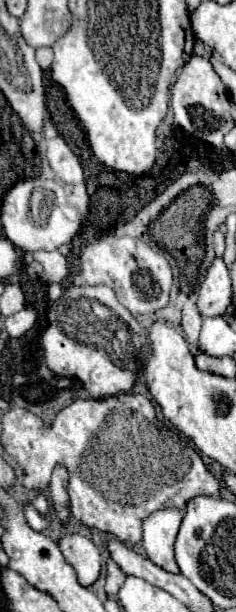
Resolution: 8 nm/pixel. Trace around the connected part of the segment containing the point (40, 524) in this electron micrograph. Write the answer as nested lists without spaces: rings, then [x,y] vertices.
[[[28,503],[28,505],[24,505],[22,507],[24,509],[24,515],[26,515],[26,521],[28,521],[28,525],[32,527],[32,529],[36,529],[36,531],[44,531],[46,527],[48,527],[48,521],[34,509],[34,505],[32,503]]]

